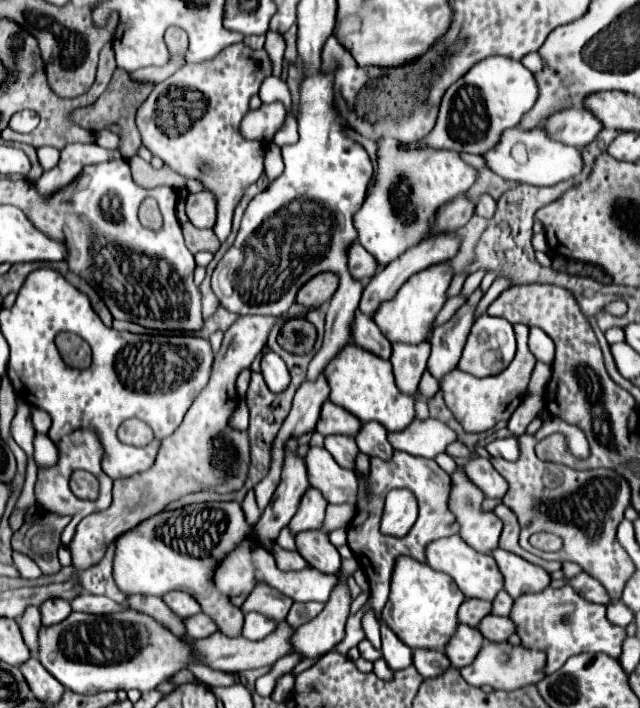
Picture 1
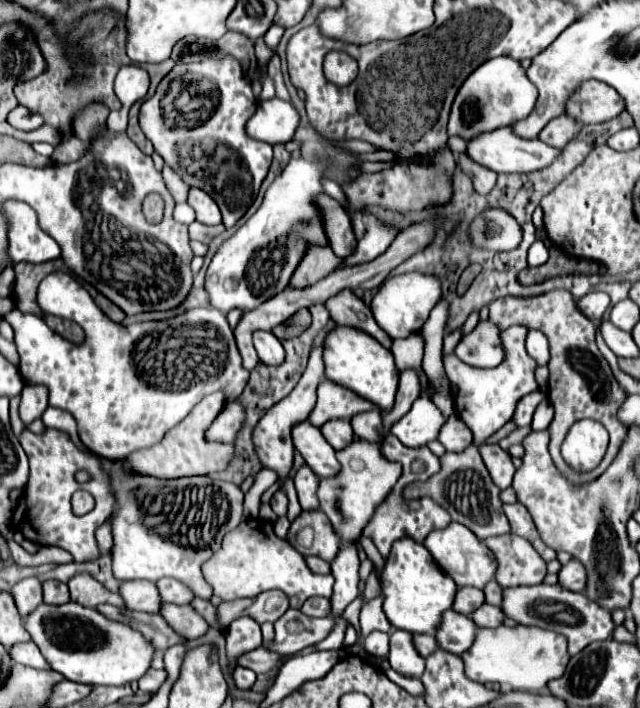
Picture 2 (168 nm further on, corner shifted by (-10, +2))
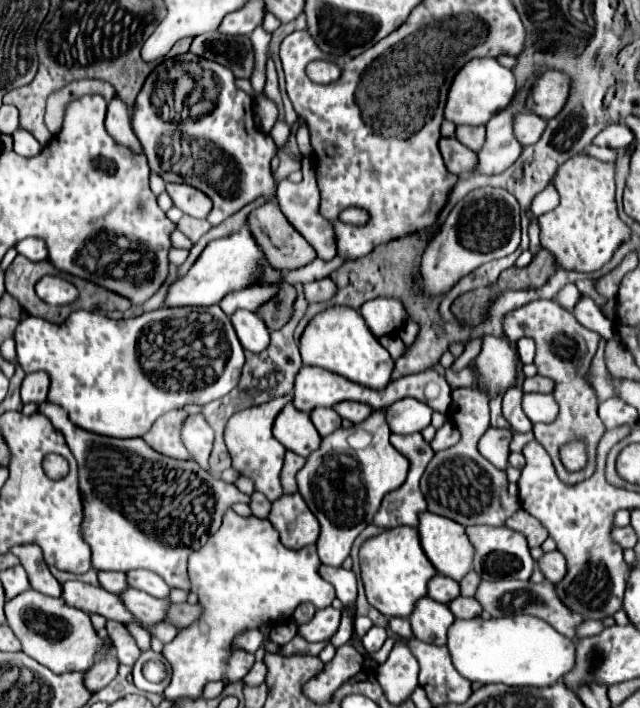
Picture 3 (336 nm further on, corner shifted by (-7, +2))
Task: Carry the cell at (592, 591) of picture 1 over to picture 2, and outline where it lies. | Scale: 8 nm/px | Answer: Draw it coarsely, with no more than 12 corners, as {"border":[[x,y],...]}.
{"border":[[575,558],[559,570],[559,584],[581,592],[583,564]]}

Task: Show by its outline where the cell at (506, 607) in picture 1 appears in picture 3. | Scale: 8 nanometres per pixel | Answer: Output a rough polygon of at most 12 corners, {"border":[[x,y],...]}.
{"border":[[470,572],[460,580],[462,596],[474,596],[480,576]]}

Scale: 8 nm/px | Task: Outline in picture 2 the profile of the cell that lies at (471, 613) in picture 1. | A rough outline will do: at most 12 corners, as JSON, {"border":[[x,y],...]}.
{"border":[[459,588],[453,610],[469,616],[483,604],[479,588]]}

